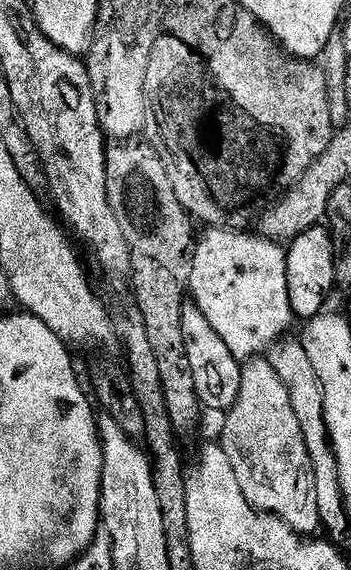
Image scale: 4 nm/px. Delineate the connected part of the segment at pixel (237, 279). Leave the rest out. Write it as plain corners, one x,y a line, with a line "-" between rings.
208,228
204,233
194,248
190,296
239,361
260,356
295,323
287,291
286,248
246,232

